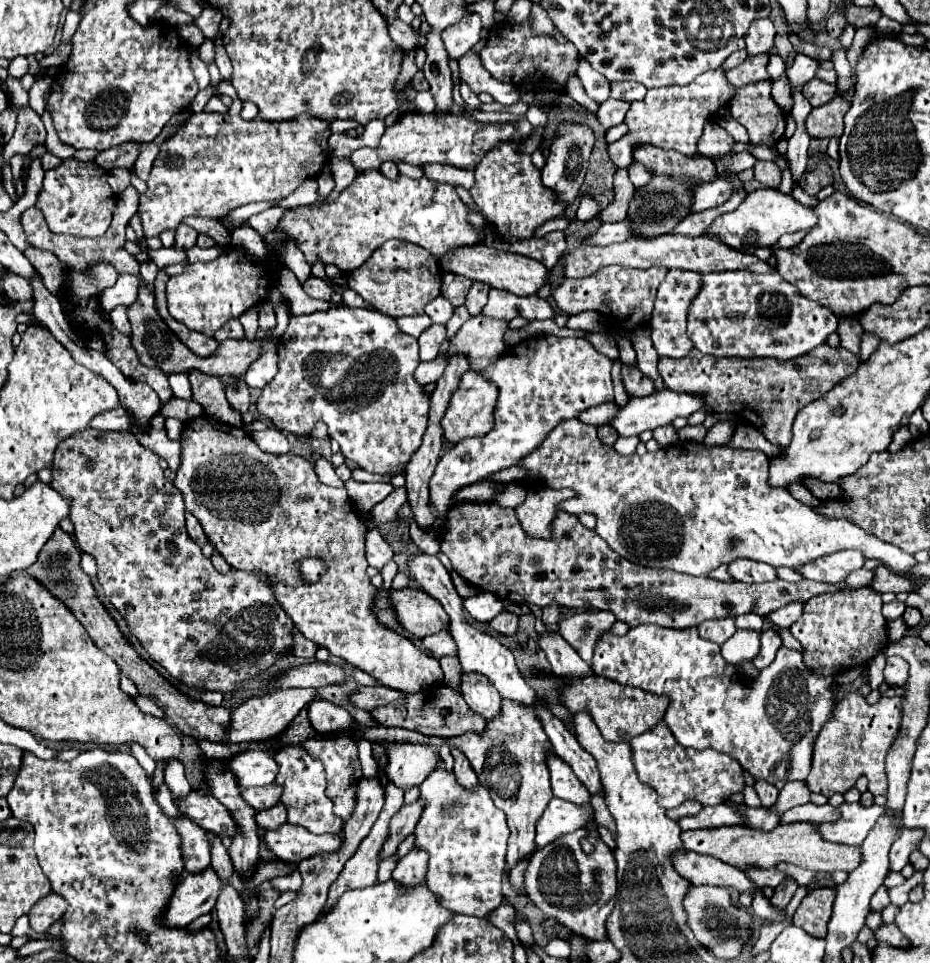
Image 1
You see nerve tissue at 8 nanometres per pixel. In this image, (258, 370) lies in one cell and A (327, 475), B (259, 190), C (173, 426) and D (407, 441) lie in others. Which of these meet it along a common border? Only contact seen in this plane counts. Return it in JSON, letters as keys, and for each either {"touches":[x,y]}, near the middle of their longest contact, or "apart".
{"A":"apart","B":"apart","C":"apart","D":{"touches":[277,366]}}

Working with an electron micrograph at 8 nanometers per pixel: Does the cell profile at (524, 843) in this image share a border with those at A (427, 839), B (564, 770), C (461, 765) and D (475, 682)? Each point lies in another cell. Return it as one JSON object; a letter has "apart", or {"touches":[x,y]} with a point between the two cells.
{"A":{"touches":[506,819]},"B":{"touches":[549,773]},"C":{"touches":[464,756]},"D":{"touches":[500,713]}}

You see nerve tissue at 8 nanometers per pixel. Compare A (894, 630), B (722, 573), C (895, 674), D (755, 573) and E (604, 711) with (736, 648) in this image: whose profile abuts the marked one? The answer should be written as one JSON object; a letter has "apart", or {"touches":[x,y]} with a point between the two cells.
{"A":"apart","B":"apart","C":"apart","D":"apart","E":"apart"}

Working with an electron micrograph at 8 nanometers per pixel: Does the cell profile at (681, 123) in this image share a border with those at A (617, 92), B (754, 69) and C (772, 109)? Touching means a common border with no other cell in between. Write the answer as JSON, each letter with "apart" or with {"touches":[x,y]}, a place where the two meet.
{"A":{"touches":[641,98]},"B":{"touches":[729,80]},"C":{"touches":[732,99]}}

